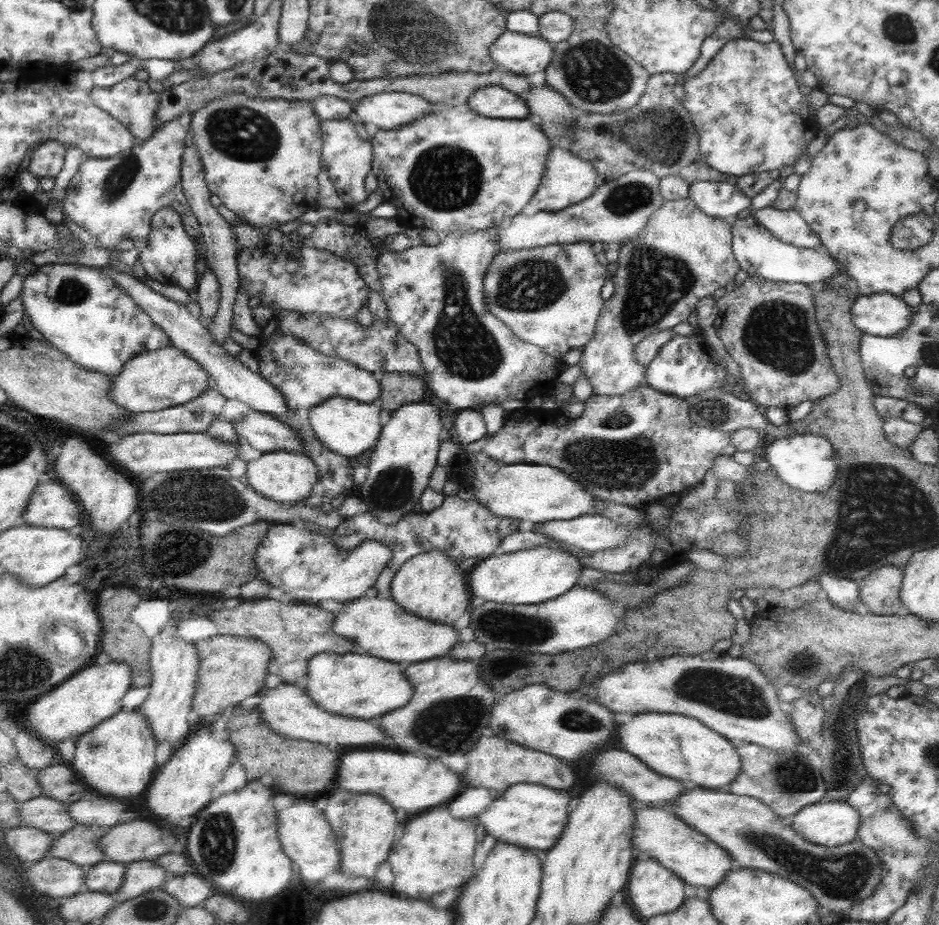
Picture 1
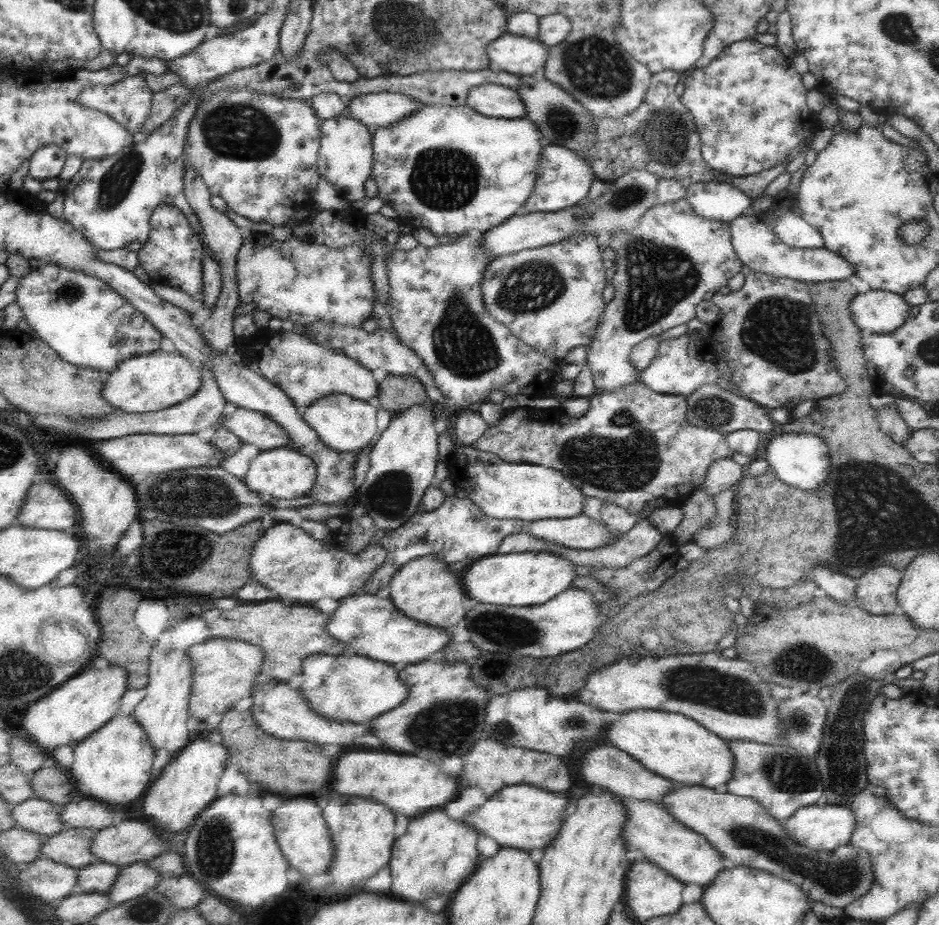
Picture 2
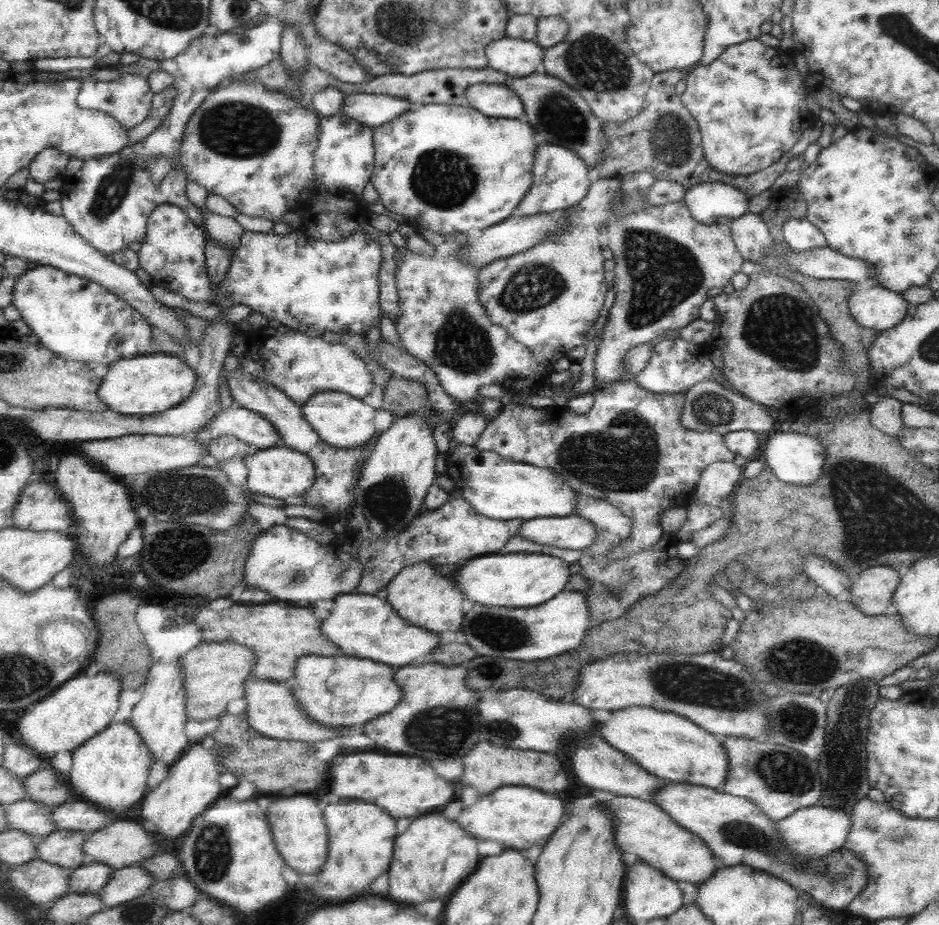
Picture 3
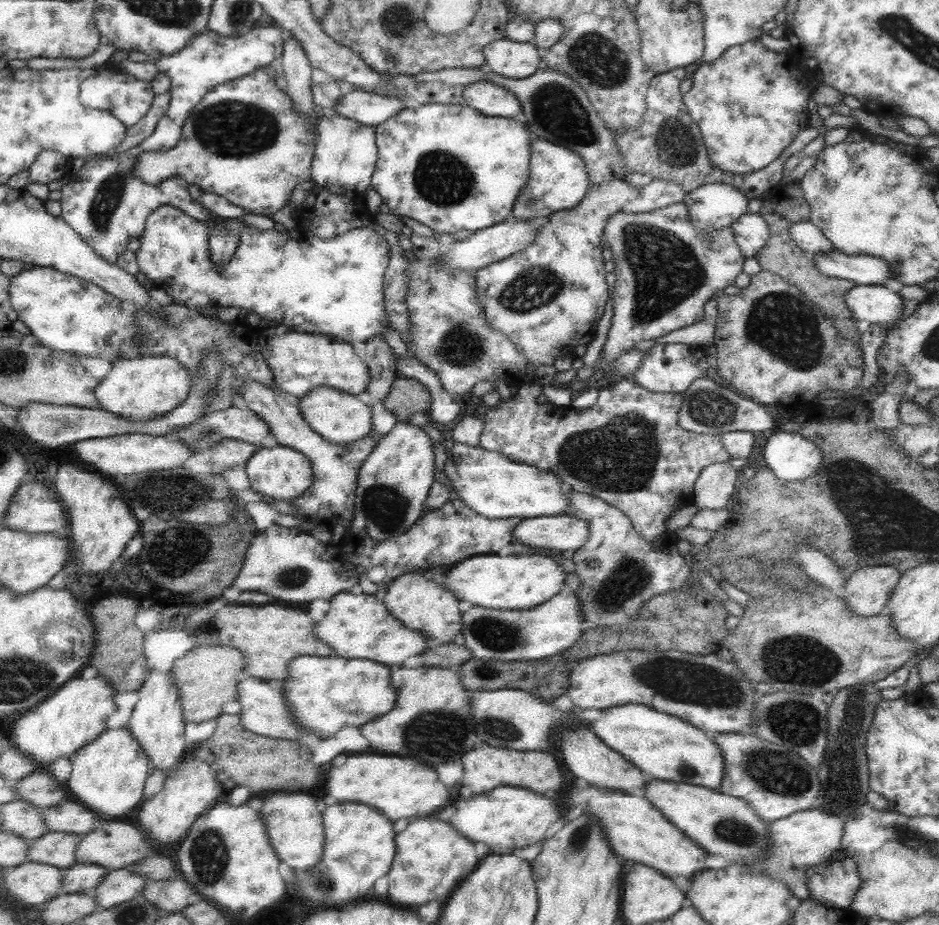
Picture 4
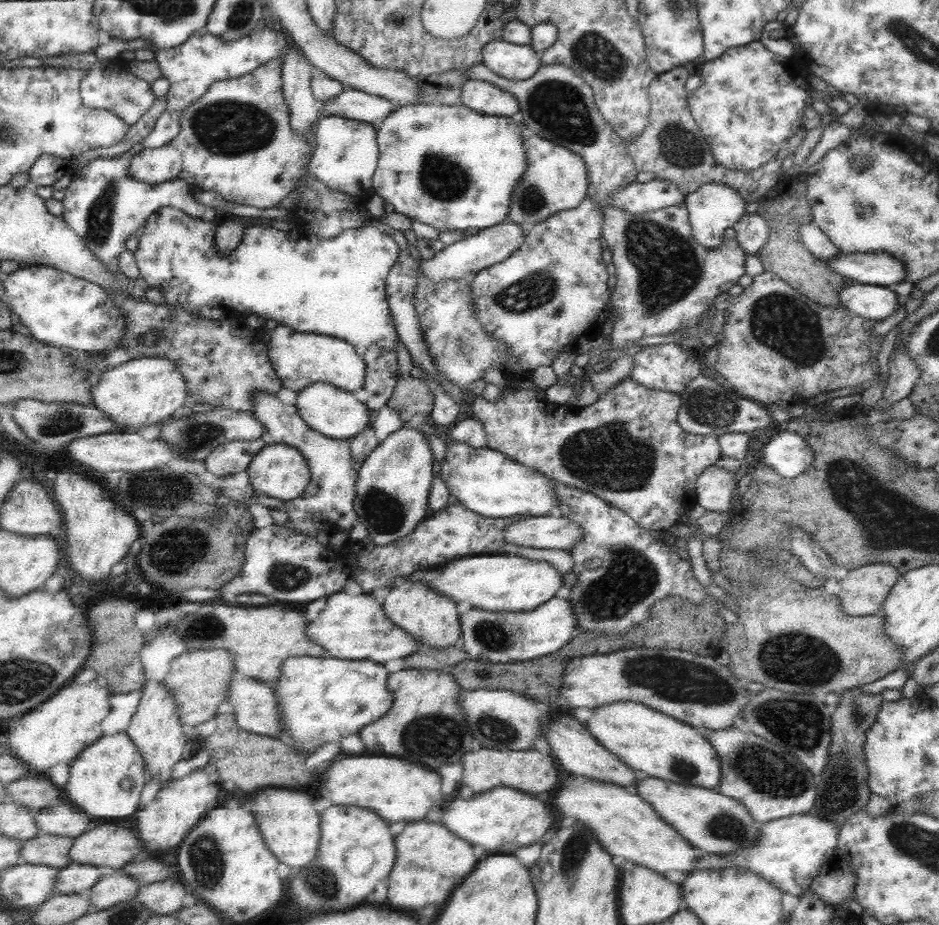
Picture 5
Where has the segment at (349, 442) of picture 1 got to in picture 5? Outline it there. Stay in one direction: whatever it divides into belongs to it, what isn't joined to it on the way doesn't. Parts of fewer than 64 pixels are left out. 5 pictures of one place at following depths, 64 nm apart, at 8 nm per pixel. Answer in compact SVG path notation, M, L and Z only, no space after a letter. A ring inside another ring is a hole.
M325 382L309 384L305 390L301 390L295 400L295 410L311 430L317 430L329 440L349 440L371 426L371 412L355 398L355 394Z

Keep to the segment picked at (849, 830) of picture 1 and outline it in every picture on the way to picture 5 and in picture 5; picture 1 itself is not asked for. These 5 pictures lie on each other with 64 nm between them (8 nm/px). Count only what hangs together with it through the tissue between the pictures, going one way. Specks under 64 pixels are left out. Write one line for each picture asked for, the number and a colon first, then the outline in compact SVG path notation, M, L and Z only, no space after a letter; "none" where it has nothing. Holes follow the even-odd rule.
2: M805 806L783 828L801 846L811 850L835 850L847 846L855 830L855 816L845 806Z
3: M809 806L803 810L795 810L793 814L789 814L789 818L781 820L775 824L781 840L797 854L801 854L805 860L807 856L813 858L821 858L831 854L833 850L843 848L847 836L849 836L849 828L851 828L851 818L849 814L843 814L841 810L831 810L831 808L823 808L823 806Z
4: M803 810L789 814L787 818L781 818L767 826L769 826L773 848L769 848L767 852L767 862L763 870L769 874L769 878L783 882L787 890L791 890L793 898L799 898L801 902L807 900L809 890L805 888L805 880L803 880L805 868L823 864L827 858L839 852L845 820L839 818L839 814L829 814L821 810Z
5: M793 814L789 818L779 818L775 822L761 824L759 840L755 848L739 850L725 858L731 860L729 866L755 872L765 882L781 890L783 894L801 898L801 894L809 890L809 884L815 878L815 874L819 874L819 866L835 858L837 834L839 834L839 828L831 820L809 816L809 814Z

